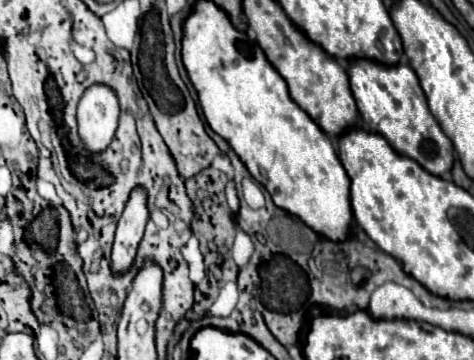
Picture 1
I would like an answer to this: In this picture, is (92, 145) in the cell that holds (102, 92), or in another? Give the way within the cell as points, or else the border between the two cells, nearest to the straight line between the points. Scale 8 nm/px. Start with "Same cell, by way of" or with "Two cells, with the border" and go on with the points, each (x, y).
Same cell, by way of (109, 119)

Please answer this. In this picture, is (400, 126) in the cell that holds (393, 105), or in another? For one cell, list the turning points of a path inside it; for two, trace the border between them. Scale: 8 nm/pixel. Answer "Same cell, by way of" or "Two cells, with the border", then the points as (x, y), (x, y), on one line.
Same cell, by way of (401, 125)

